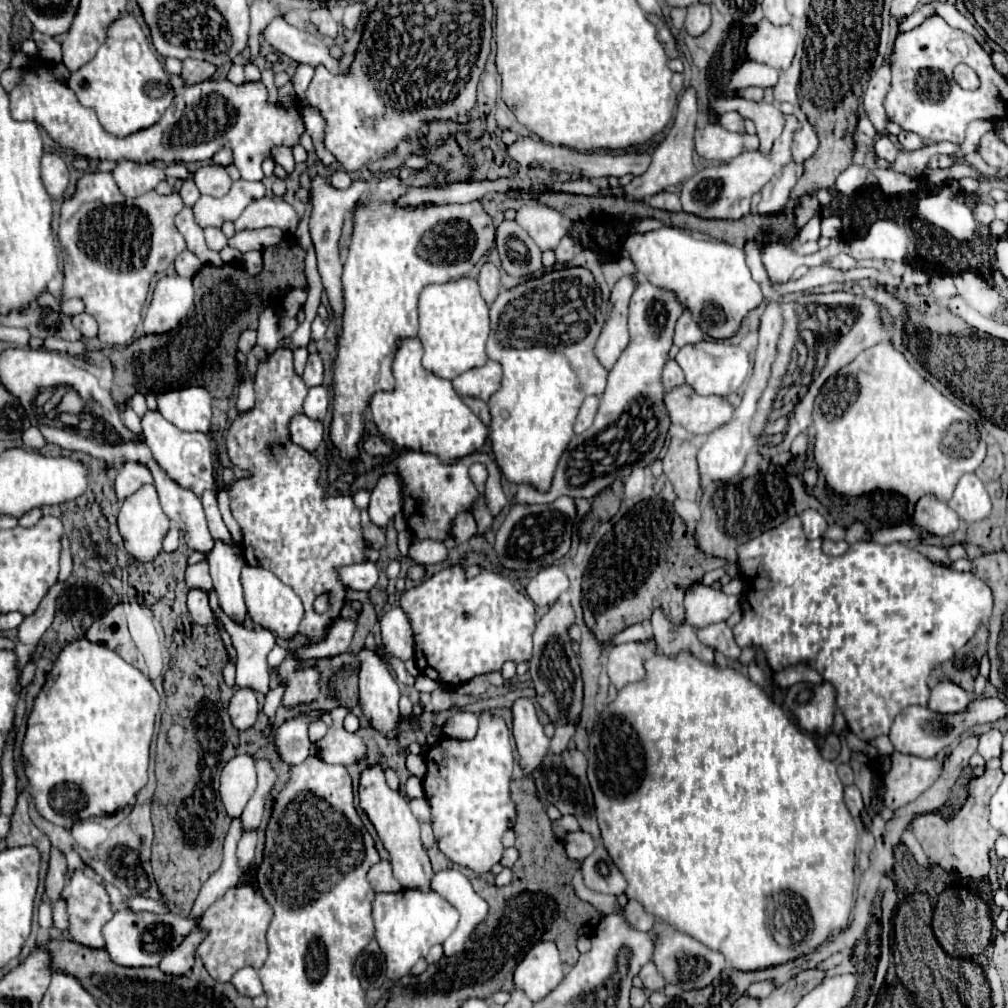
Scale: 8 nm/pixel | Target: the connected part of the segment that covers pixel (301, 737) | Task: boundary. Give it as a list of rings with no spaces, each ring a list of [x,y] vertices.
[[[315,709],[309,713],[297,713],[289,719],[285,719],[277,729],[275,729],[275,749],[281,761],[287,765],[299,765],[309,757],[309,751],[313,743],[309,741],[309,723],[325,715],[325,711]]]

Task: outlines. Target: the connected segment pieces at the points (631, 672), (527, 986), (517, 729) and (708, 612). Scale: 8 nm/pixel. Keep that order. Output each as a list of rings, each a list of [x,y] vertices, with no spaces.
[[[639,643],[613,645],[609,651],[609,677],[615,689],[622,689],[637,681],[645,672],[645,655]]]
[[[537,943],[515,969],[515,987],[533,1003],[545,999],[563,979],[563,965],[555,943]]]
[[[517,699],[513,705],[513,735],[517,741],[517,751],[519,751],[519,765],[525,775],[531,775],[543,761],[543,757],[549,751],[549,737],[543,733],[543,725],[537,717],[535,703],[529,699]]]
[[[695,583],[685,593],[685,623],[693,629],[727,621],[735,611],[739,611],[739,597],[725,595],[717,587]]]

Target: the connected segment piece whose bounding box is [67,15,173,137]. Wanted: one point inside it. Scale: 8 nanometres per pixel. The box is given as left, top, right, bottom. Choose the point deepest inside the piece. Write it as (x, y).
(125, 84)

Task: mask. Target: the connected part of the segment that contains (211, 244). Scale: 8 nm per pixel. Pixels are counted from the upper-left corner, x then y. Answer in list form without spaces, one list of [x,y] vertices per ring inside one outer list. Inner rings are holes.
[[[207,227],[204,230],[204,237],[207,246],[214,251],[221,251],[223,247],[228,244],[228,239],[224,236],[222,231],[217,228]]]

